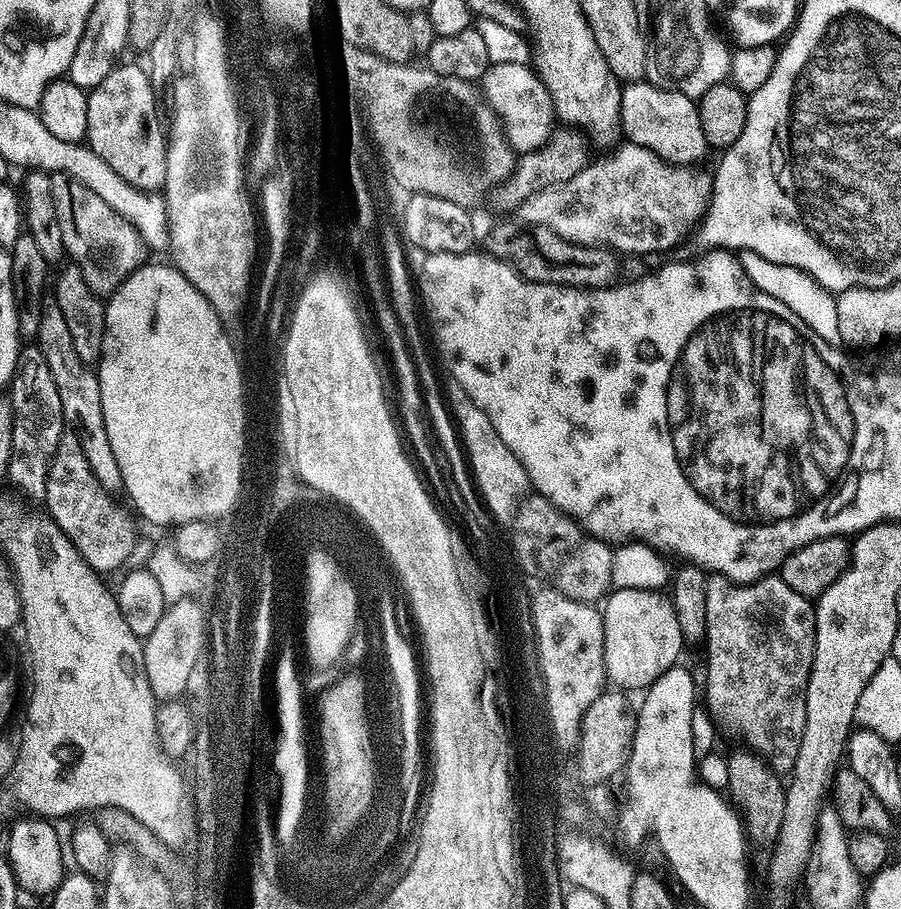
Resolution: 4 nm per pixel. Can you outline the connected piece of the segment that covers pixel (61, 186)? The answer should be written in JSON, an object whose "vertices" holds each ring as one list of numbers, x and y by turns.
{"vertices":[[53,172,50,177,54,210,67,259,76,264,78,270,82,270,82,278,86,278,86,286,90,286,90,290,94,290,101,298,107,297,120,287,120,283,130,273,145,263,146,246,135,230,128,225,127,220,122,219,114,210,110,210,110,206,106,206,106,202,102,202,102,198,98,198,98,194,94,190,90,190,82,182,73,180,64,172]]}

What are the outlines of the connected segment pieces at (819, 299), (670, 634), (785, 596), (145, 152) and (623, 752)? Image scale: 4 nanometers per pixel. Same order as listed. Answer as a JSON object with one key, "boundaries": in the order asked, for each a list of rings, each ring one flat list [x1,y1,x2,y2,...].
{"boundaries":[[[740,252,738,256,740,268,746,270,748,283,756,287,757,292,770,294,772,300,784,304,802,324,810,326,817,338,828,346,836,346,841,343,838,334,838,306,836,296,828,292,816,280,810,278,802,270,794,266,782,266,778,262,770,262,753,252]],[[617,587,605,599,602,615,605,675,617,689,647,690,663,672,677,667,686,639,671,599,663,591]],[[715,574,707,577,706,586,706,616,705,616,705,637,708,644,708,700,706,707,713,717,728,716,728,720,740,731,740,736,753,751,760,756,766,755,766,750,776,754,780,762,776,762,776,771,781,774,791,773,794,762,798,758,798,746,802,746,802,730,806,730,806,686,810,678,810,670,814,662,814,642,816,641,816,610,813,601,809,597,798,594,786,586,786,582,781,580,779,575,763,576,761,580,753,580,750,584,740,584,734,580,728,580,724,576]],[[123,64,113,68,97,88,88,92,86,144,130,186,159,193,168,180,170,157,163,149,166,132,160,129,160,116,156,113,158,92,141,65,139,68,136,64]],[[606,690,588,707,583,716,584,742,582,742,582,776,588,782,597,782,600,786,608,783,627,767,629,754,632,752,634,734,637,730,637,711,630,706,627,696,620,690]]]}

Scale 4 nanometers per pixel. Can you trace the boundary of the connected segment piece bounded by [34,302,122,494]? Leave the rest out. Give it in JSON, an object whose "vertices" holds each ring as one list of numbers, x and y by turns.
{"vertices":[[55,302,45,303,34,344,40,349,50,374,54,376,54,386,58,388,58,398,62,400,65,425,80,443,80,450,97,483,105,493,112,494,115,488,119,489,122,485,122,470,118,470,114,450,110,450,110,438,106,438,100,378,89,365,82,362,82,358,78,358,78,350,74,350,74,338,70,338,70,329,66,327,66,318,62,318,62,310,58,310]]}

